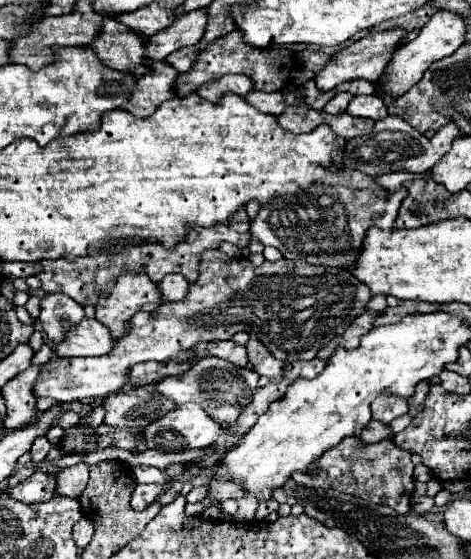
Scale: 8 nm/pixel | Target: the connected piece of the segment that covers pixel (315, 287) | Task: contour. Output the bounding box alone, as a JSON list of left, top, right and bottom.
[34,249,372,403]

